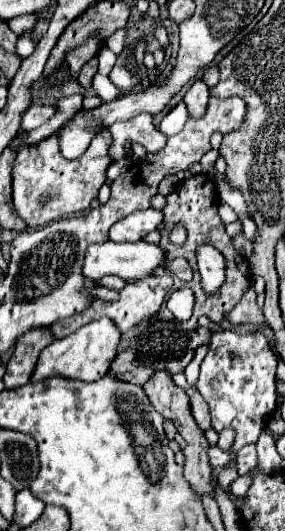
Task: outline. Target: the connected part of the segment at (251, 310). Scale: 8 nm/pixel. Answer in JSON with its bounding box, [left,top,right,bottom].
[227,289,265,325]

